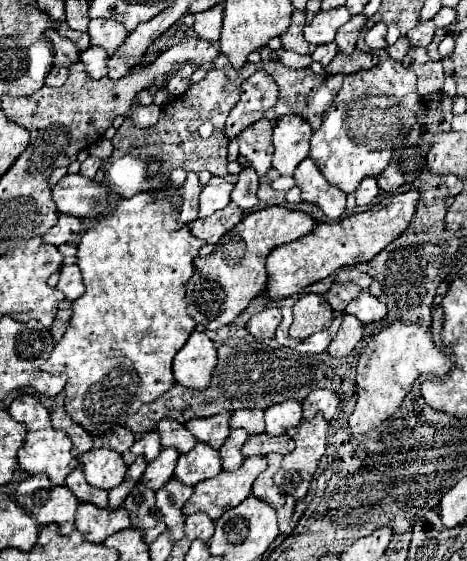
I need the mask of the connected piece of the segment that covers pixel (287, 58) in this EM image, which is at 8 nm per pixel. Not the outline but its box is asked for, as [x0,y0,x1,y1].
[275,49,313,70]

